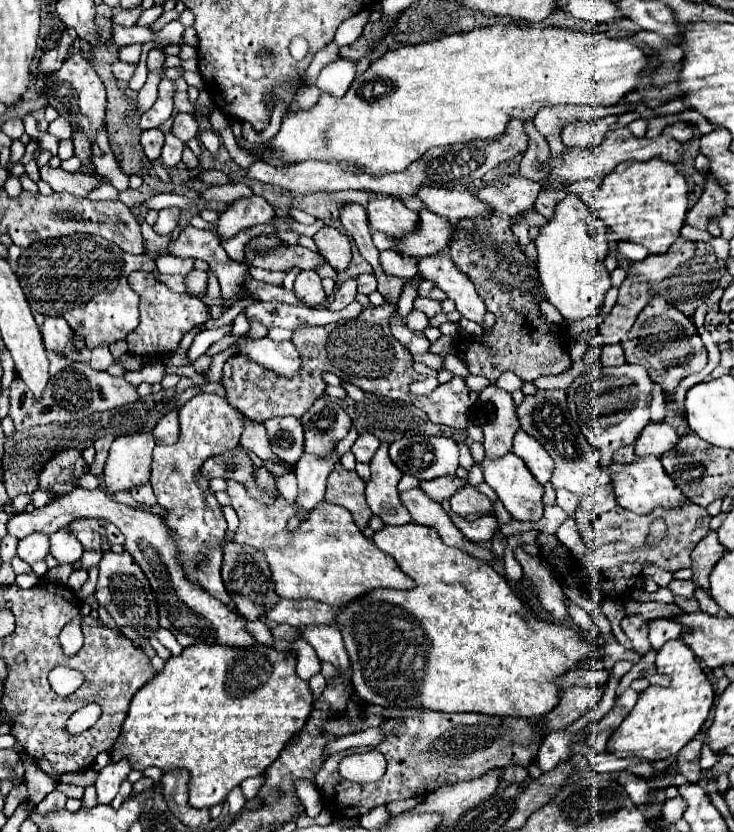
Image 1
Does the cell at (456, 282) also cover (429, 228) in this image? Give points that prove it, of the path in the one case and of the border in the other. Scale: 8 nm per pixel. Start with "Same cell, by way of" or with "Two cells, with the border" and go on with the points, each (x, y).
Two cells, with the border (419, 259), (426, 256), (433, 256), (447, 250)

